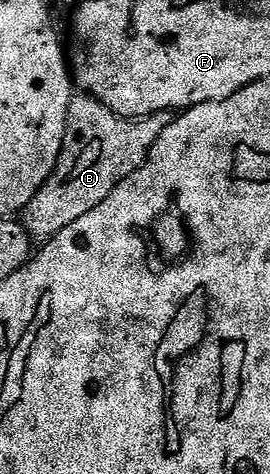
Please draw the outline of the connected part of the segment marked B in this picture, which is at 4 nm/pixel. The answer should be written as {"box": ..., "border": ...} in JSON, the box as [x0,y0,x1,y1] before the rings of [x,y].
{"box":[23,96,174,239],"border":[[[74,96],[67,111],[67,131],[53,174],[23,210],[25,228],[34,238],[48,239],[63,231],[63,227],[71,227],[75,219],[83,219],[87,211],[99,207],[120,181],[144,163],[155,139],[163,135],[173,119],[174,114],[169,111],[152,113],[144,119],[120,117],[91,96]]]}

